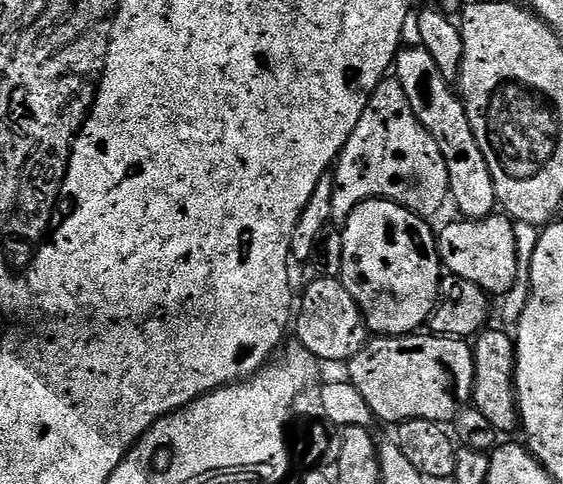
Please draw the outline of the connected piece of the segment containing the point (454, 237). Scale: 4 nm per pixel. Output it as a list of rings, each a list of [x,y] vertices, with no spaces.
[[[495,212],[487,218],[467,218],[450,222],[443,230],[437,231],[438,255],[443,267],[449,273],[460,276],[464,280],[472,280],[487,295],[506,294],[518,282],[518,234],[515,223],[505,213]]]

